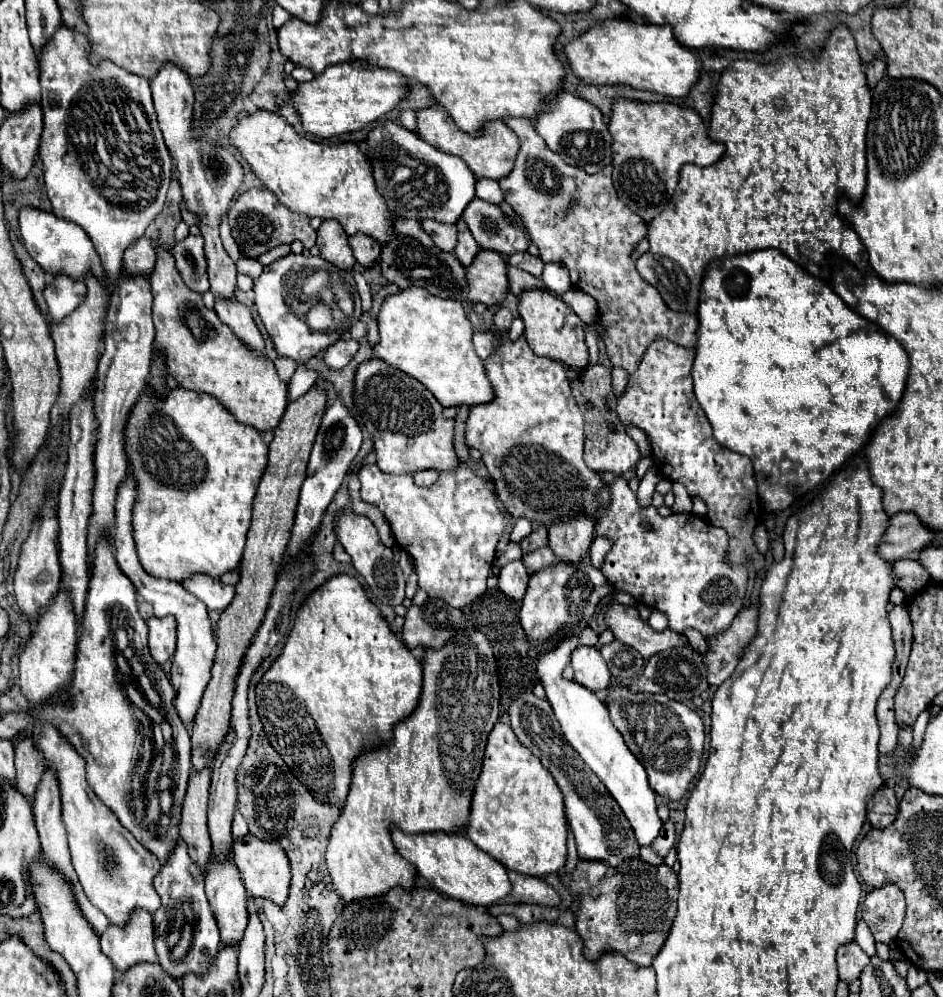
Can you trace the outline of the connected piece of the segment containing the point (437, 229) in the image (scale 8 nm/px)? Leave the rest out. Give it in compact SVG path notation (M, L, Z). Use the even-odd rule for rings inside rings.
M426 219L422 223L422 229L432 237L434 245L442 251L454 251L456 247L456 225L444 225L438 221Z

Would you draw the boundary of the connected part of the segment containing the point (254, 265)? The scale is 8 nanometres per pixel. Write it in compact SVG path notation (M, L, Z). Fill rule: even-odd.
M240 257L240 259L236 261L236 267L238 267L238 273L250 275L252 279L256 279L256 277L262 273L262 269L264 269L264 265L260 265L260 263L254 261L254 259L246 259L246 257Z

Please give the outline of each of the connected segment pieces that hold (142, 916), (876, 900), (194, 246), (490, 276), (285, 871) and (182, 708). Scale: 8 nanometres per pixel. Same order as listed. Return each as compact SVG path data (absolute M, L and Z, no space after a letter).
M136 911L126 927L110 923L106 933L100 937L100 943L102 953L112 961L118 975L124 975L138 963L158 963L152 917L146 911Z
M884 885L870 891L862 903L862 919L880 943L892 943L896 939L904 911L904 893L896 885Z
M188 235L186 239L178 241L172 249L172 255L176 259L176 267L184 283L196 293L208 291L208 273L206 273L208 263L204 255L202 237Z
M480 249L478 259L466 267L466 281L470 301L480 301L488 307L498 305L508 291L506 259L494 251Z
M250 833L244 837L238 837L232 847L234 847L234 863L242 875L248 895L264 897L276 905L282 905L288 897L288 887L290 887L290 865L282 847L278 843L262 841Z
M128 471L128 479L122 483L120 491L118 491L118 523L116 523L116 535L114 535L114 551L116 551L116 561L120 565L120 569L124 571L124 575L134 583L138 595L142 599L146 599L156 617L168 617L172 615L176 619L176 627L178 627L178 639L176 639L176 653L172 659L172 669L170 669L170 683L176 689L176 697L174 697L174 707L178 711L178 717L182 719L182 723L186 727L192 725L194 715L200 707L200 699L202 693L210 681L210 671L212 671L212 663L214 663L214 655L216 655L216 639L214 639L214 629L208 617L208 609L202 601L198 601L192 593L188 593L180 583L176 581L168 581L168 579L154 579L152 575L148 575L136 555L136 547L134 547L134 539L132 539L132 505L134 505L134 479Z

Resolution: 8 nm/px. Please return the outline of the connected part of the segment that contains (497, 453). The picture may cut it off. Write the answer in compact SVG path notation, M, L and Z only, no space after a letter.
M486 325L484 331L498 337L496 351L484 361L494 399L470 407L466 443L482 453L500 501L512 517L526 517L546 527L582 515L582 509L596 519L598 503L594 493L604 491L606 483L600 473L590 471L582 461L584 421L570 393L564 363L536 357L524 335L512 341L508 331L494 325Z

